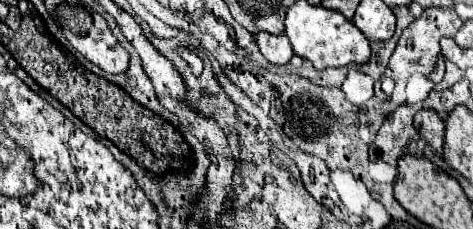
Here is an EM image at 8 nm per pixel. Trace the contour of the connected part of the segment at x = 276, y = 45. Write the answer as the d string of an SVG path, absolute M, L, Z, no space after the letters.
M258 33L256 35L256 43L262 51L262 55L276 65L286 65L290 61L290 57L294 55L290 39L286 37L286 33L280 35L270 35L270 33Z

